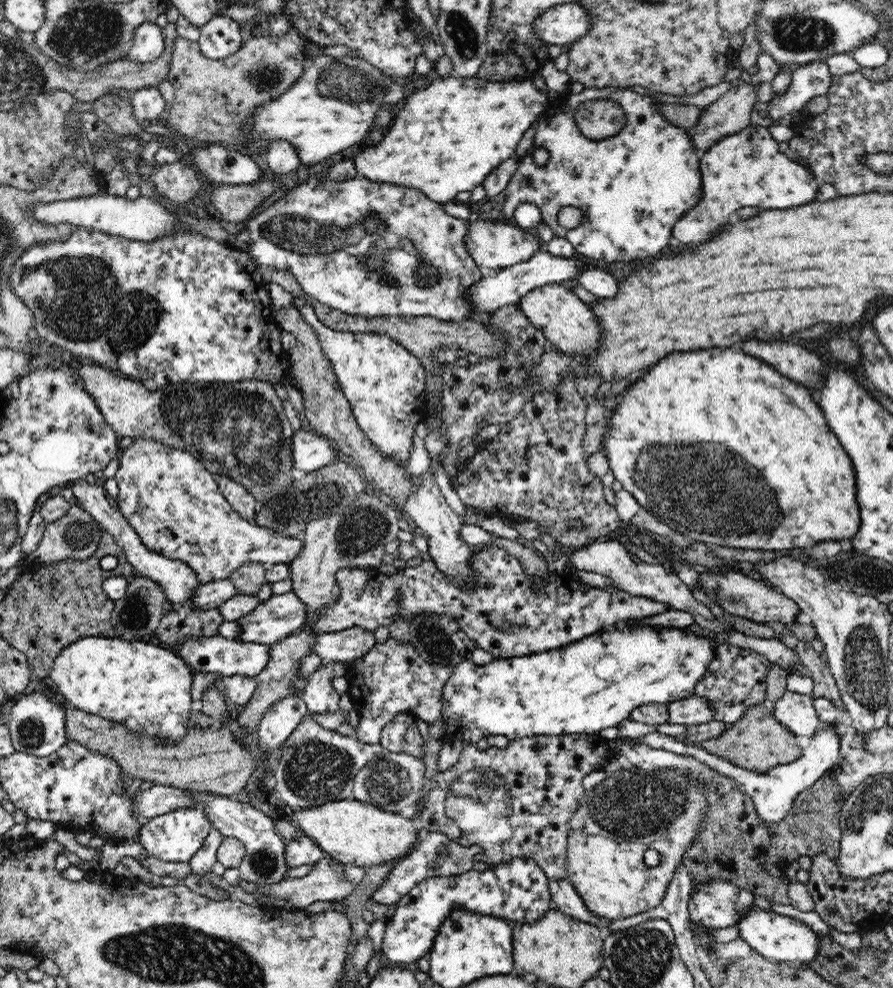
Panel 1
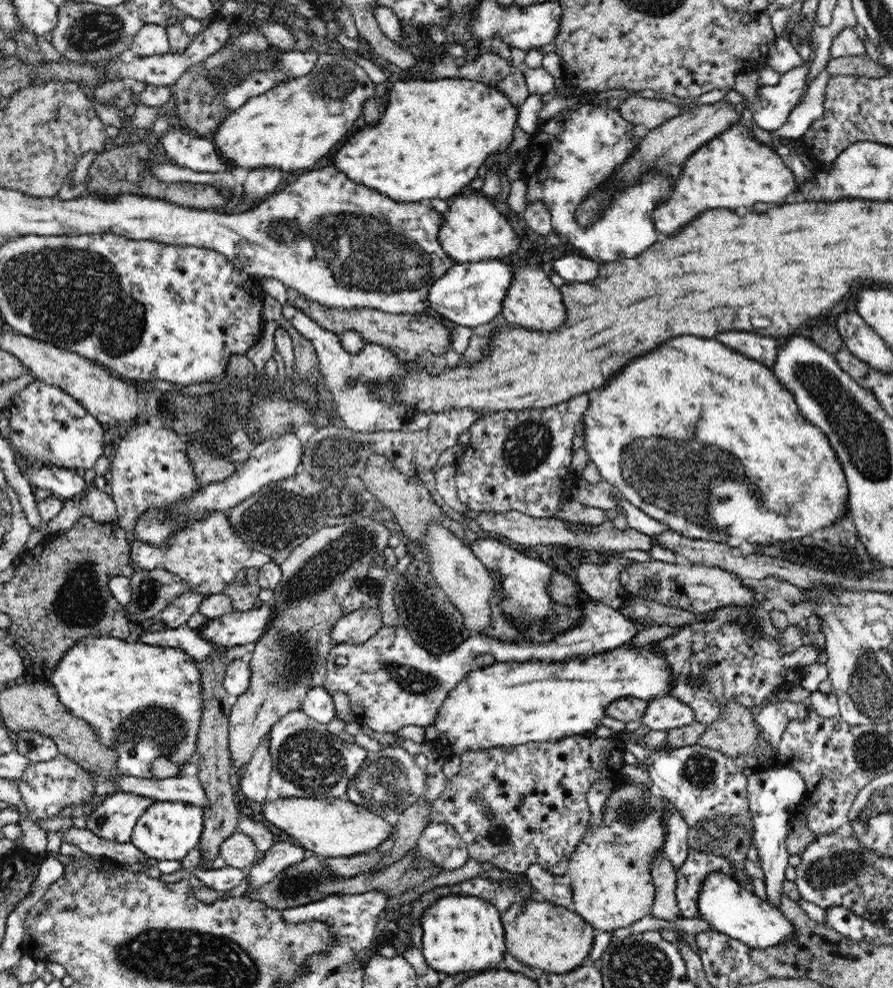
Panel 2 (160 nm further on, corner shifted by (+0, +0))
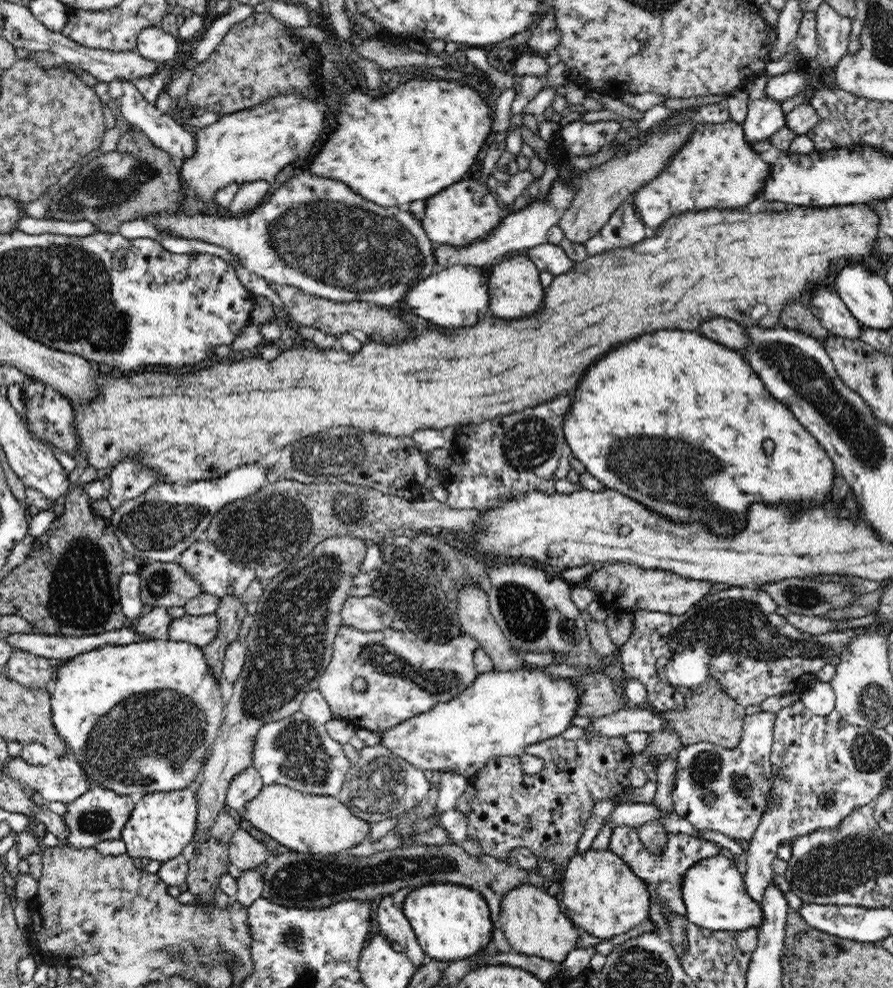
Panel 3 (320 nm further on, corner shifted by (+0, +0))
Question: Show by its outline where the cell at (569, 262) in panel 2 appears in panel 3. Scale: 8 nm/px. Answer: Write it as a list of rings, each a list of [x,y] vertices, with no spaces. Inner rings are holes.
[[[545,243],[534,246],[528,250],[528,259],[535,263],[538,271],[553,275],[564,274],[575,266],[575,262],[570,260],[560,244]]]

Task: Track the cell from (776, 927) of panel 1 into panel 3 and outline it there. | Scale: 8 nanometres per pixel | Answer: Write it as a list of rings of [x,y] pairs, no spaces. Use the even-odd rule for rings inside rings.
[[[720,854],[692,864],[680,882],[680,896],[690,922],[710,930],[746,930],[762,924],[762,909],[748,896],[744,877],[734,860]]]

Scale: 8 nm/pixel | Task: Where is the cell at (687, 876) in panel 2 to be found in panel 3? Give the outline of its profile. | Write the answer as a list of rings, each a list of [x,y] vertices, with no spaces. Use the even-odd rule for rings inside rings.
[[[624,824],[614,827],[610,833],[612,834],[607,849],[620,856],[620,859],[632,869],[632,872],[636,873],[636,877],[642,879],[644,886],[648,889],[650,912],[648,912],[648,918],[646,919],[653,925],[650,932],[656,933],[664,941],[672,943],[673,937],[669,925],[671,918],[686,914],[686,907],[684,907],[684,901],[680,896],[680,882],[682,882],[684,872],[692,864],[720,854],[724,848],[720,844],[710,842],[710,840],[705,840],[702,837],[695,838],[688,834],[681,834],[681,832],[677,834],[668,832],[666,849],[663,849],[660,853],[650,853],[640,841],[636,828]]]

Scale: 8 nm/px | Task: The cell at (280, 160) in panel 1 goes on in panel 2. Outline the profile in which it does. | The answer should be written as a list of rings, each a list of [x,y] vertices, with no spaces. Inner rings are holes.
[[[274,167],[250,170],[242,185],[241,200],[260,200],[274,193],[282,180],[282,171]]]

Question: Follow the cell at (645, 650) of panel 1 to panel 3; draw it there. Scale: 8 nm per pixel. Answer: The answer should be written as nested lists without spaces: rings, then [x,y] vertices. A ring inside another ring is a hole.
[[[532,669],[513,671],[489,671],[474,674],[475,681],[449,702],[439,703],[431,710],[410,718],[401,724],[378,731],[380,746],[390,753],[408,761],[422,771],[450,772],[467,780],[484,770],[492,757],[517,756],[528,746],[559,737],[570,725],[570,721],[580,710],[576,687],[566,679],[553,679]]]

